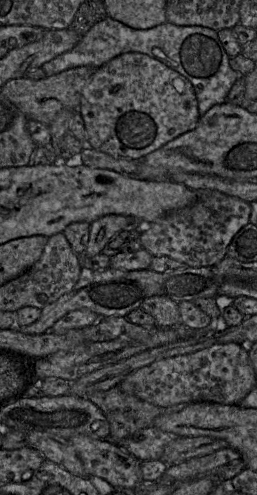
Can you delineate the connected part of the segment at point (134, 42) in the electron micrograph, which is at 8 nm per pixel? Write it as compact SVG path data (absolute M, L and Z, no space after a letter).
M109 16L96 23L73 49L46 62L42 68L47 76L80 66L98 69L128 52L149 55L185 76L194 87L201 116L212 106L226 102L232 86L241 77L231 68L231 57L216 30L204 26L177 26L169 22L149 29L134 29Z

